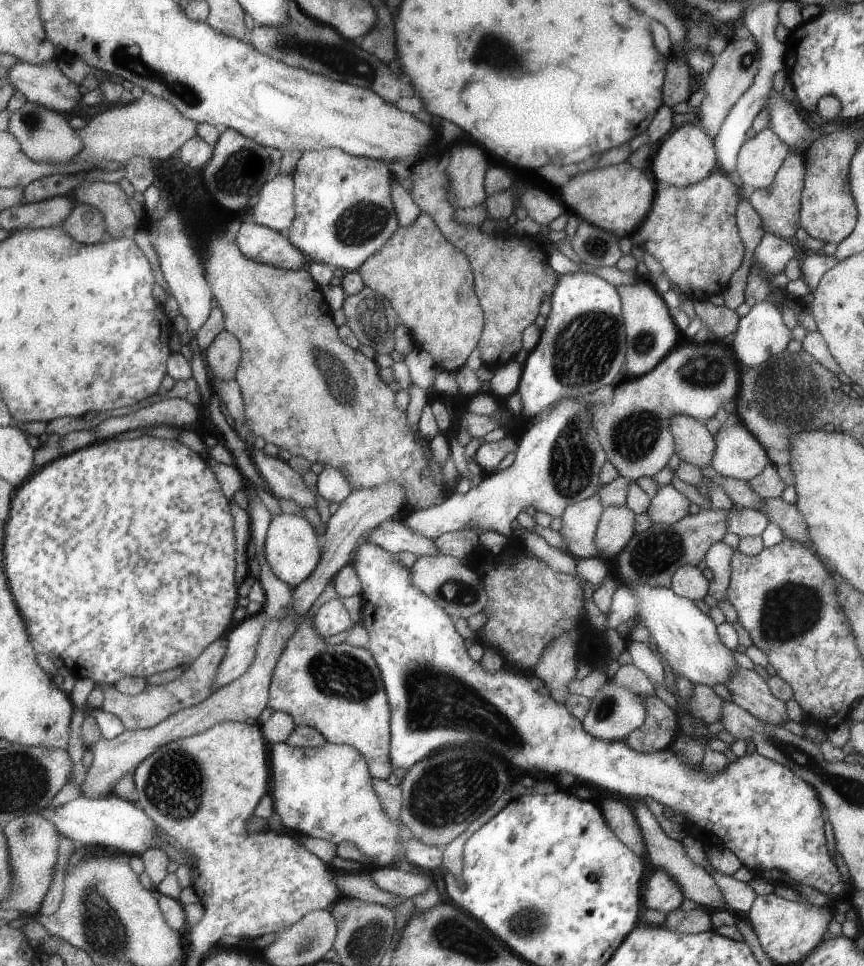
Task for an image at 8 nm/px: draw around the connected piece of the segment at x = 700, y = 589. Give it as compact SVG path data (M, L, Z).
M692 564L680 566L671 579L671 587L681 597L689 600L703 600L708 594L708 580L699 568Z

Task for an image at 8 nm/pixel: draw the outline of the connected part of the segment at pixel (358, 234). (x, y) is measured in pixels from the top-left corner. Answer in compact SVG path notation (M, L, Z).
M335 147L304 150L292 179L296 215L286 232L290 234L290 242L294 247L302 250L313 263L327 263L335 269L342 268L346 271L359 270L366 258L381 250L398 229L396 207L390 198L390 182L393 181L393 176L382 160L353 156Z

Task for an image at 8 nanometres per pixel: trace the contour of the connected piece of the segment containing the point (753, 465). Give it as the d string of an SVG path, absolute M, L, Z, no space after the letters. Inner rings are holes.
M736 423L720 428L716 440L717 453L714 454L711 466L721 476L749 482L761 474L771 462L766 448L761 446L758 439L743 424Z

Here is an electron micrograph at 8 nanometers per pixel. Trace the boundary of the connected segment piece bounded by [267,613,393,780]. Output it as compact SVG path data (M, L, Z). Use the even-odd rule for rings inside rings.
M309 613L298 624L296 634L292 634L286 642L286 648L274 668L267 706L292 714L295 725L316 728L328 743L356 748L369 763L369 772L373 779L387 780L392 774L392 708L386 698L385 682L376 659L366 648L354 647L347 643L335 645L320 638Z

